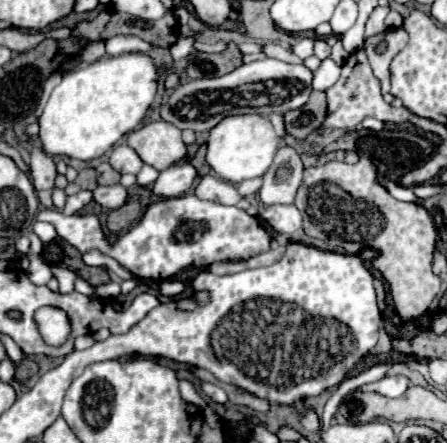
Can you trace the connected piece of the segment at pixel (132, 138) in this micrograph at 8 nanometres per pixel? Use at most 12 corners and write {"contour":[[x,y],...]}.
{"contour":[[150,122],[128,146],[158,172],[186,156],[174,124]]}

